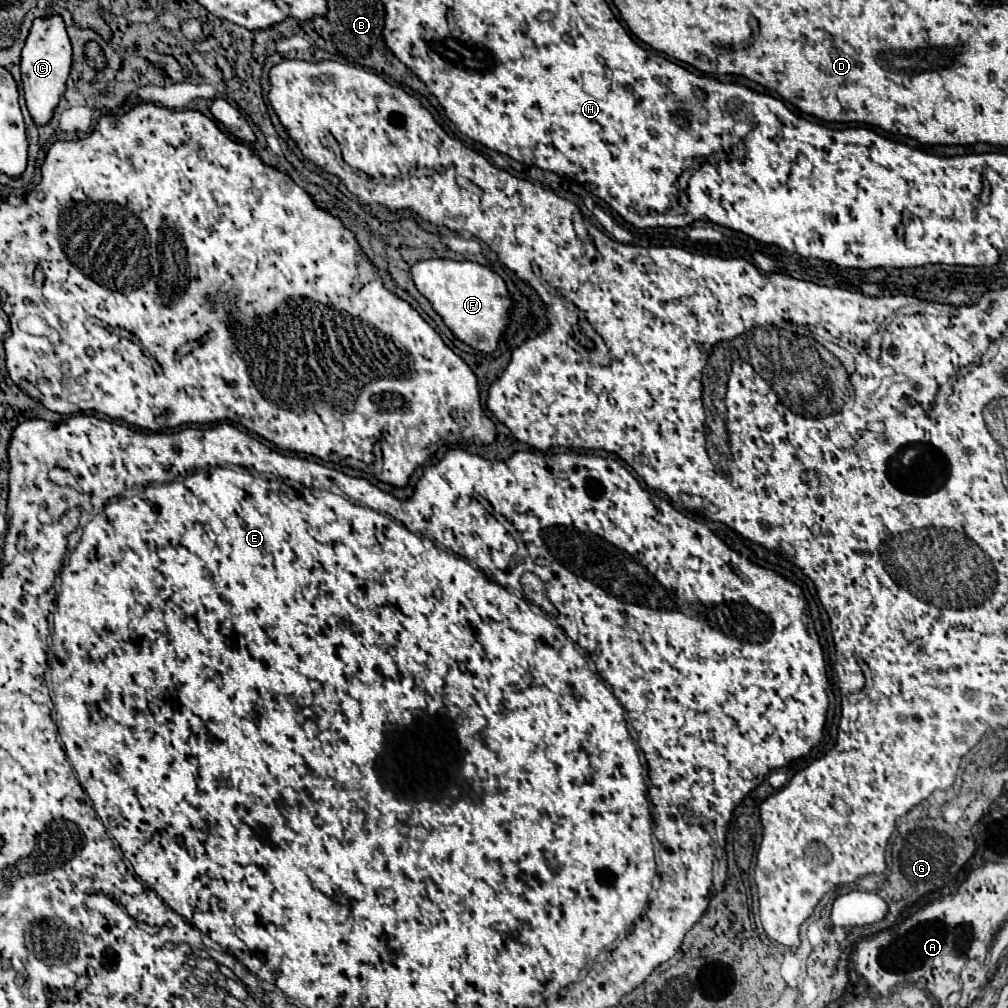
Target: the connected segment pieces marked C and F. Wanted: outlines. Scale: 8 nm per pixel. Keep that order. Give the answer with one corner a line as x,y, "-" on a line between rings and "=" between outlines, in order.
54,13
48,17
34,19
22,49
22,87
28,111
38,125
50,121
54,107
58,105
64,93
64,83
68,79
70,65
72,65
72,47
62,17
=
428,259
420,261
410,269
410,277
414,279
418,291
428,297
434,309
442,315
446,327
470,347
492,353
498,347
502,333
510,325
512,297
506,289
504,279
474,261
452,261
452,259

